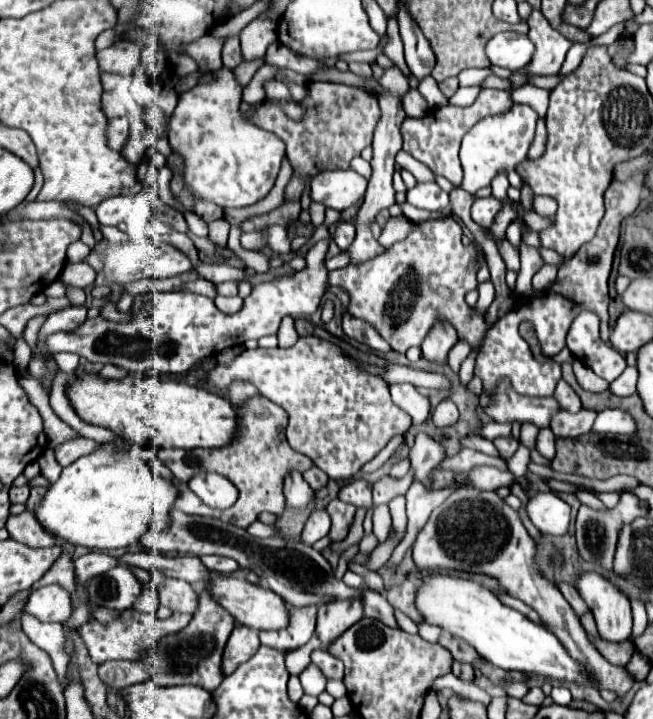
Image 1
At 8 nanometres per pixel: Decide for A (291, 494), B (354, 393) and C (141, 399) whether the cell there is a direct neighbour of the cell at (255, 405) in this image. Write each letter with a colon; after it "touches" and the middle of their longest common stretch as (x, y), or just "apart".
A: touches (283, 484)
B: touches (286, 427)
C: touches (207, 448)

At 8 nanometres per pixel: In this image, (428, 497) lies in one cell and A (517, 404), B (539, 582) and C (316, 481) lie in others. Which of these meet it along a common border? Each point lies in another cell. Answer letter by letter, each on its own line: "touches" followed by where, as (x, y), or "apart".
A: apart
B: touches (430, 515)
C: apart

